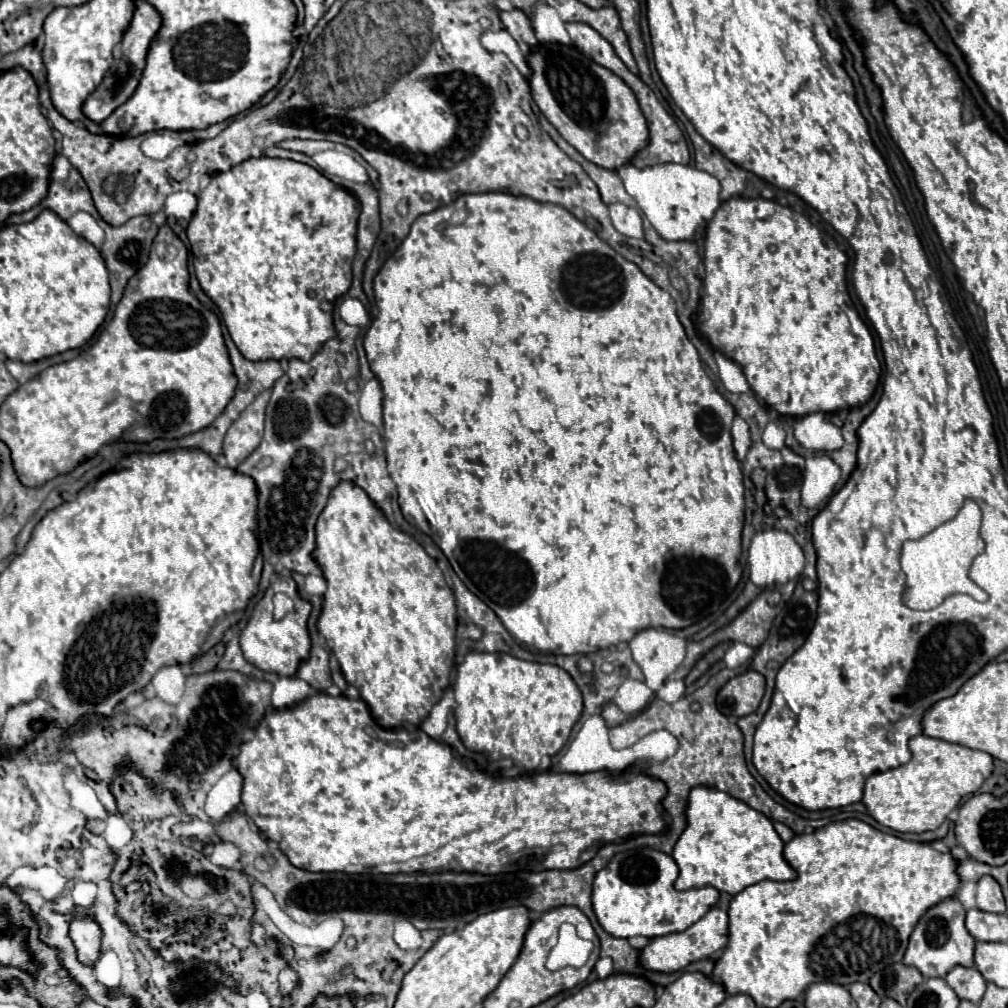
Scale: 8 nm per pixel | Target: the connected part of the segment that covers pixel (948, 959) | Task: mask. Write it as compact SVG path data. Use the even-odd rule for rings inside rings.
M954 896L928 908L910 936L902 962L906 966L918 968L922 972L922 976L926 976L926 978L934 978L934 976L944 978L954 966L974 966L976 940L966 930L964 918L966 918L966 912L962 908L962 902Z

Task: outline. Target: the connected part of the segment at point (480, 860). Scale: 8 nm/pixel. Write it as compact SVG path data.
M316 692L314 696L290 706L290 708L282 708L282 710L272 710L268 714L264 714L262 722L258 724L256 732L254 732L254 740L250 742L244 742L240 746L240 754L234 758L234 766L236 770L242 774L244 778L244 788L242 788L242 806L244 806L244 812L246 816L260 828L260 832L276 842L280 846L280 850L288 856L288 860L302 868L302 870L310 870L310 872L348 872L348 874L364 874L364 872L374 872L374 874L398 874L398 872L404 872L404 874L416 874L416 872L444 872L444 870L452 870L452 872L480 872L480 874L504 874L504 872L518 872L518 870L534 870L534 872L540 872L540 870L570 870L570 868L578 868L582 866L584 862L588 862L590 858L594 858L594 854L598 852L600 846L608 844L608 842L616 842L616 840L622 840L622 838L628 838L628 836L636 836L636 834L658 834L664 826L666 826L666 816L664 816L664 810L660 806L660 800L666 796L666 786L660 782L660 780L654 780L642 772L626 772L624 780L622 776L618 778L612 778L608 772L590 772L590 774L552 774L552 772L546 772L546 774L536 774L536 776L522 776L520 780L512 780L512 778L492 778L484 772L470 772L462 762L458 762L452 754L452 748L442 744L442 742L436 742L432 738L428 738L420 728L396 728L396 730L384 730L380 728L370 712L368 712L368 706L364 704L364 700L350 700L350 698L344 698L344 696L330 696L330 694L324 694L324 692Z

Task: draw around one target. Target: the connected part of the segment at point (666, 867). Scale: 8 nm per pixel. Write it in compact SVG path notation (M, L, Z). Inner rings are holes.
M636 848L636 850L624 850L614 854L614 858L606 864L606 868L602 868L594 876L592 882L592 906L600 926L614 938L630 938L630 936L656 938L656 936L668 936L686 930L718 902L718 890L712 886L702 886L702 888L690 888L678 892L674 890L676 878L678 878L678 866L674 858L660 850Z

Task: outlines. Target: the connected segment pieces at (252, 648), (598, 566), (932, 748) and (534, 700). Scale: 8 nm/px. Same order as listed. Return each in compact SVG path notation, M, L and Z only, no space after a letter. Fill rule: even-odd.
M278 576L276 582L268 586L266 594L262 596L262 600L254 606L254 612L252 612L246 628L240 634L240 646L242 646L244 658L250 664L254 664L256 668L264 670L264 672L274 672L278 676L292 678L298 672L298 662L302 662L302 658L306 658L306 654L310 654L310 636L308 636L310 610L312 610L312 604L298 596L296 582L290 576ZM274 592L286 592L296 602L294 610L290 614L286 614L280 622L272 620L270 598L272 598Z
M500 190L500 192L460 194L452 204L442 206L442 208L430 212L430 214L418 216L414 220L412 228L410 228L410 234L404 238L404 242L394 252L394 260L386 260L384 266L380 268L380 272L376 274L376 278L374 278L374 298L376 298L378 316L376 316L376 320L372 322L372 326L368 328L368 332L364 336L364 350L368 354L370 370L380 380L380 386L382 386L382 392L384 392L386 460L388 460L388 472L396 482L400 510L412 526L416 526L418 530L428 534L440 546L440 550L450 560L450 566L454 568L458 578L466 584L466 588L472 594L476 594L486 606L490 606L496 612L496 616L502 620L502 624L512 634L512 638L516 638L518 644L554 655L588 654L588 652L596 652L596 650L602 650L602 648L608 648L608 646L618 646L620 642L628 642L636 632L640 632L644 628L660 628L660 626L674 628L674 630L686 628L686 626L706 618L714 610L718 610L722 600L736 588L736 584L742 576L742 566L738 562L740 562L740 554L742 554L740 534L742 534L742 526L744 526L744 484L742 484L742 468L740 468L740 462L736 460L736 454L734 454L734 448L732 448L732 436L730 436L730 428L732 428L732 420L734 420L736 412L730 406L730 402L726 402L716 392L710 376L704 372L698 350L688 340L688 336L684 332L684 326L678 320L674 300L670 298L670 294L666 290L656 286L634 262L628 262L620 254L616 256L616 250L612 246L608 246L604 240L600 240L594 230L590 230L586 224L582 224L578 218L574 218L564 206L544 204L544 202L532 200L530 196L514 196L510 192ZM556 278L568 278L568 284L574 284L572 286L574 288L574 302L570 302L564 296L562 288L556 282ZM498 358L508 358L508 366L498 366L498 370L496 370ZM490 420L492 420L492 436L498 436L498 434L512 434L512 436L490 438ZM536 434L556 434L558 438L532 438Z
M914 736L910 740L912 760L888 772L876 772L866 778L864 806L868 814L882 826L896 832L928 832L936 830L964 796L974 794L992 774L992 756L960 744L930 736Z
M470 652L464 662L458 666L458 674L456 674L456 680L454 680L454 698L456 698L456 706L454 706L454 716L456 716L456 730L458 730L458 736L460 740L464 742L464 746L470 750L470 752L480 752L480 754L486 754L490 760L498 762L498 760L506 760L510 758L512 764L520 770L520 772L526 772L526 774L532 774L540 762L542 762L542 756L550 756L554 758L562 746L568 742L570 738L570 732L572 732L572 726L578 722L580 714L582 714L582 694L576 686L576 682L570 678L570 674L554 664L538 664L538 662L526 662L526 660L518 660L510 654L486 654L486 652Z

